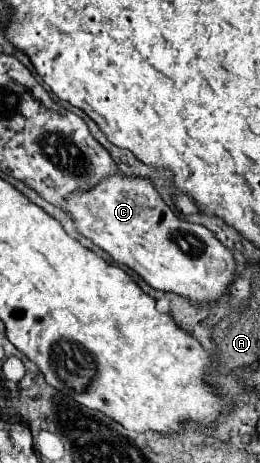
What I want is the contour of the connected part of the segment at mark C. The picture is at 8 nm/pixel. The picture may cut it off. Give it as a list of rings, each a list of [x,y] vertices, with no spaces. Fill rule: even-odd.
[[[111,174],[91,190],[73,190],[67,194],[65,208],[77,232],[103,248],[117,264],[129,266],[155,290],[175,292],[189,298],[195,306],[205,306],[221,298],[225,286],[237,274],[231,250],[205,226],[177,216],[147,176]]]

